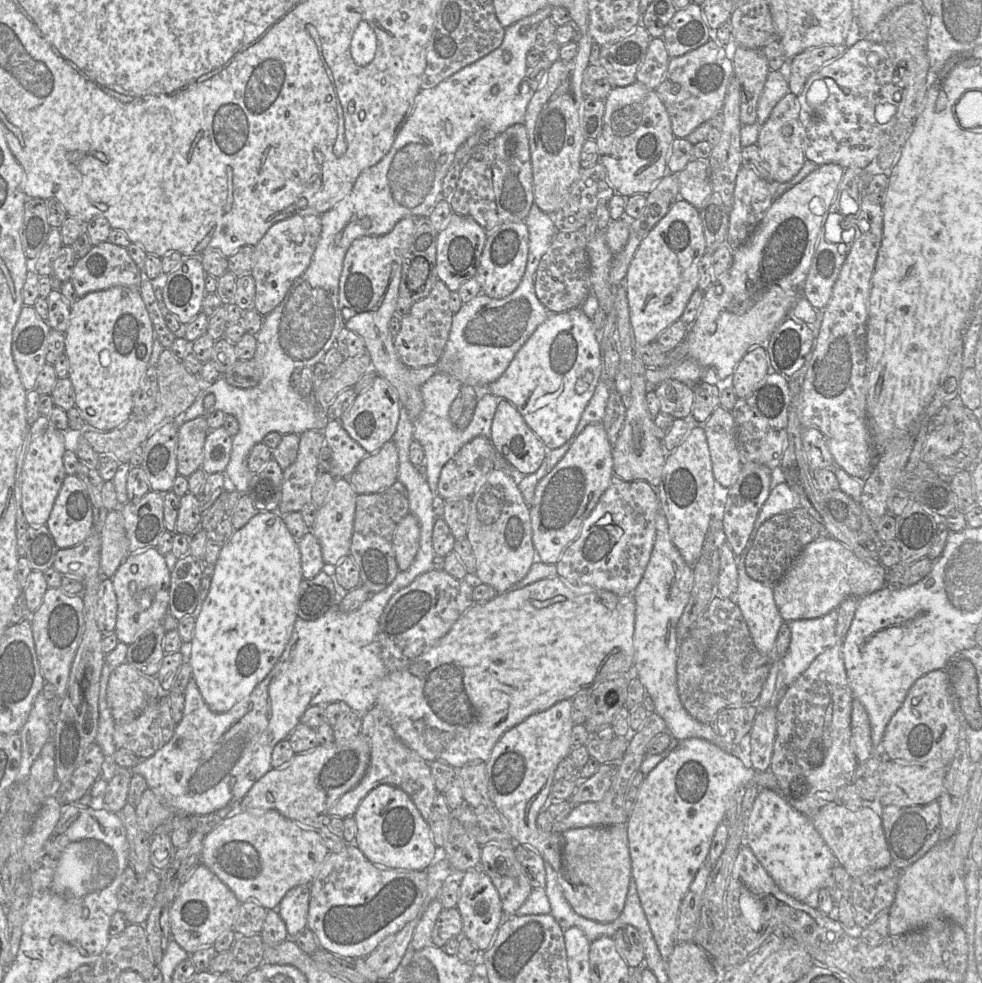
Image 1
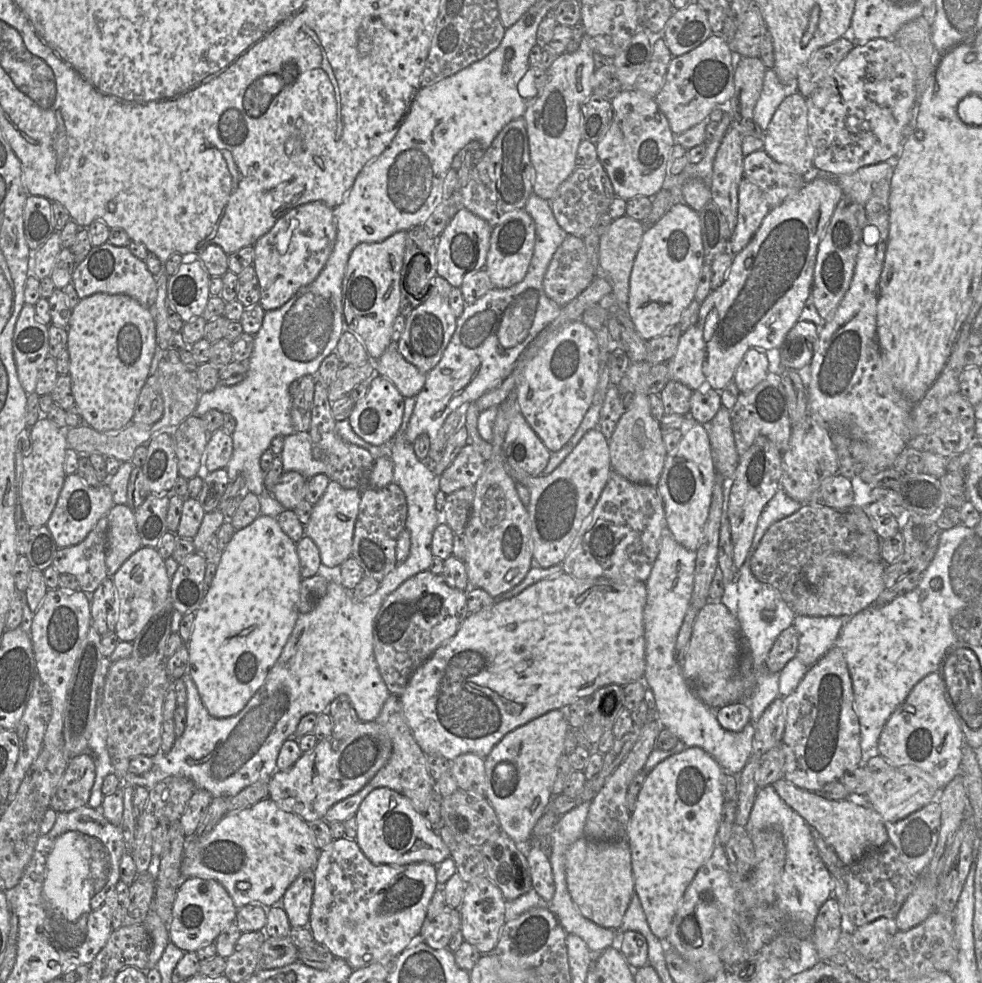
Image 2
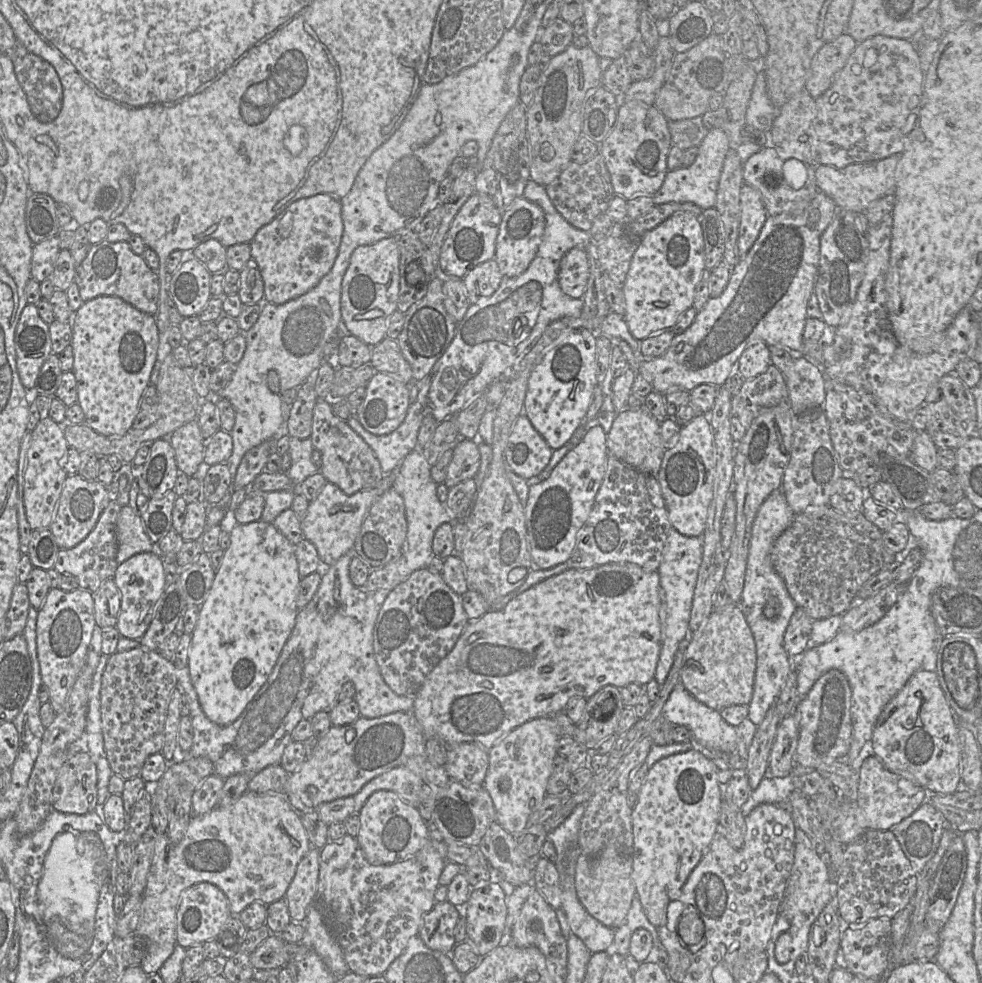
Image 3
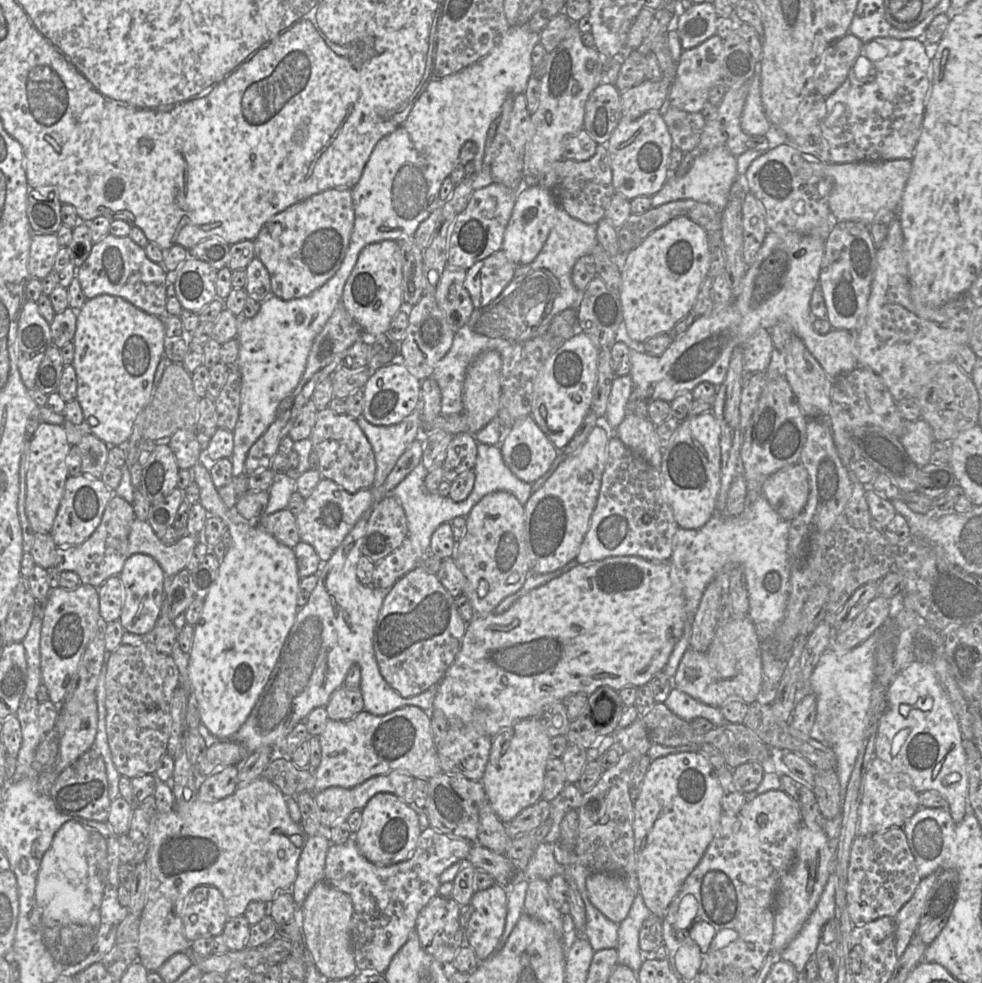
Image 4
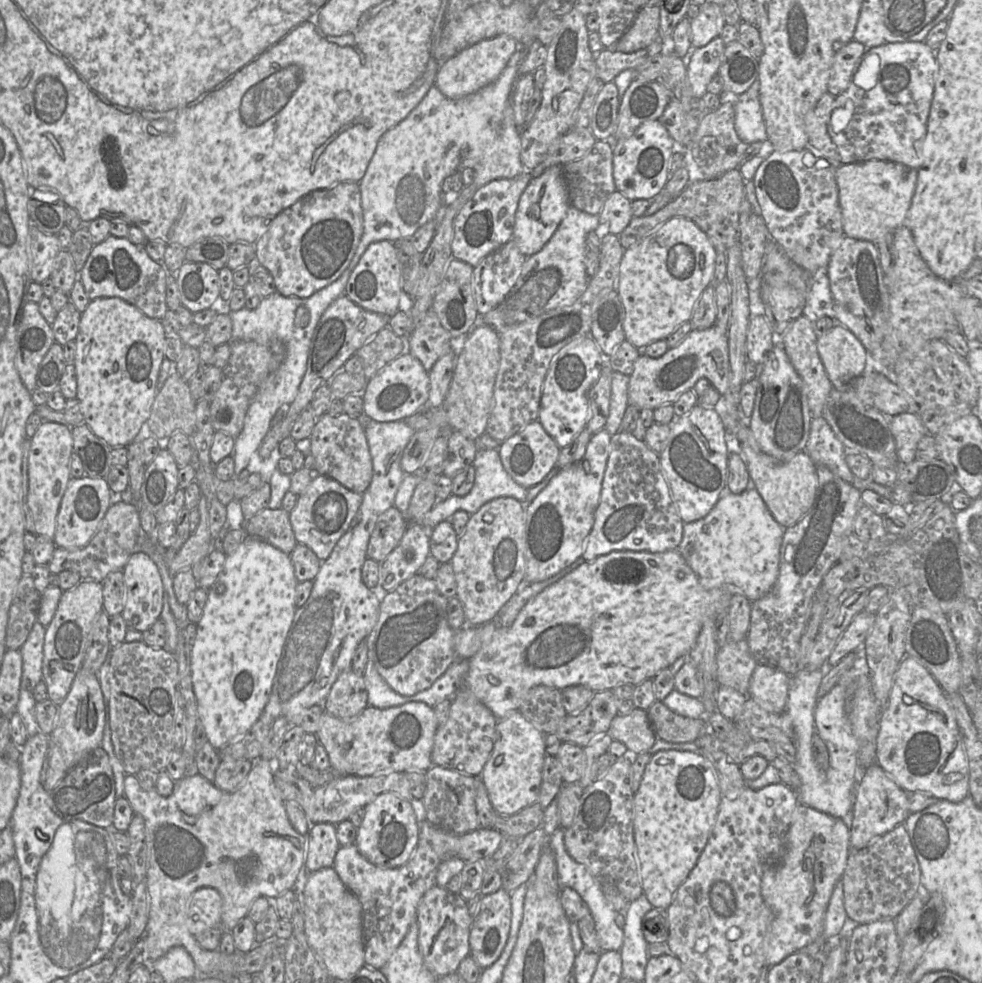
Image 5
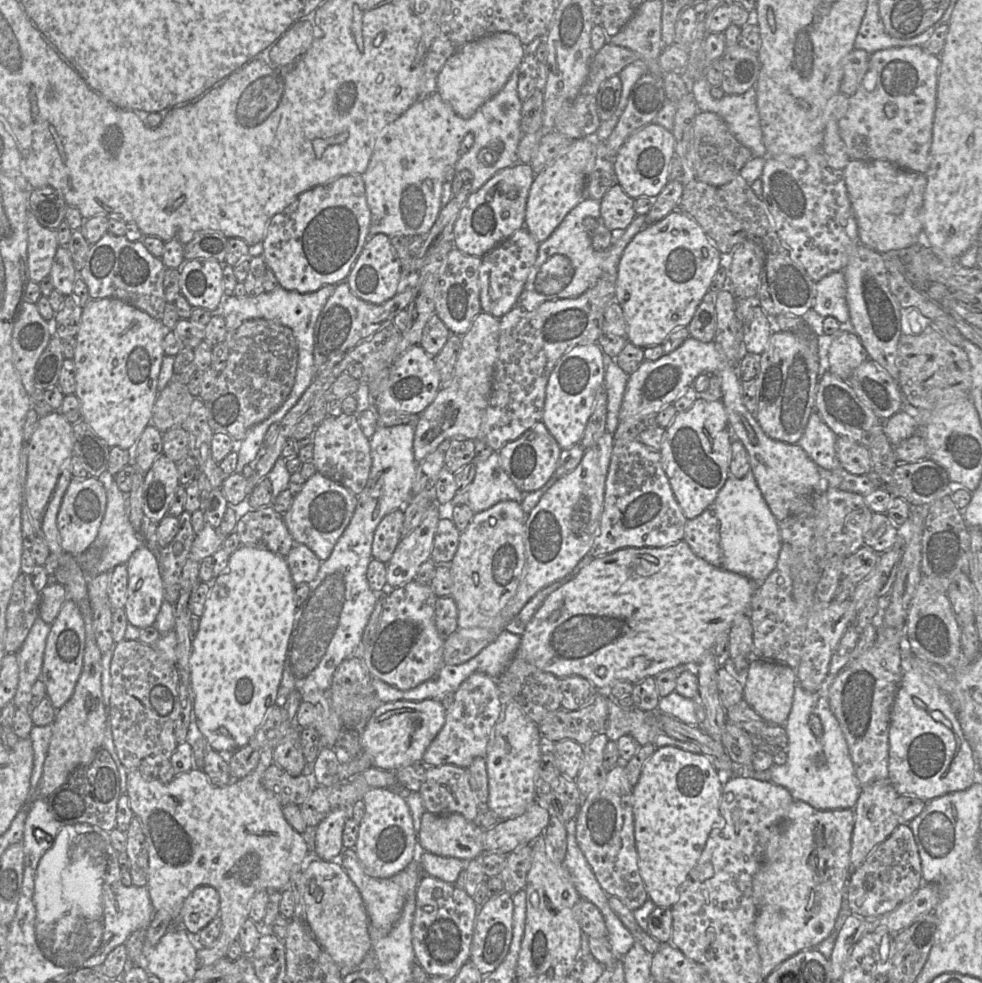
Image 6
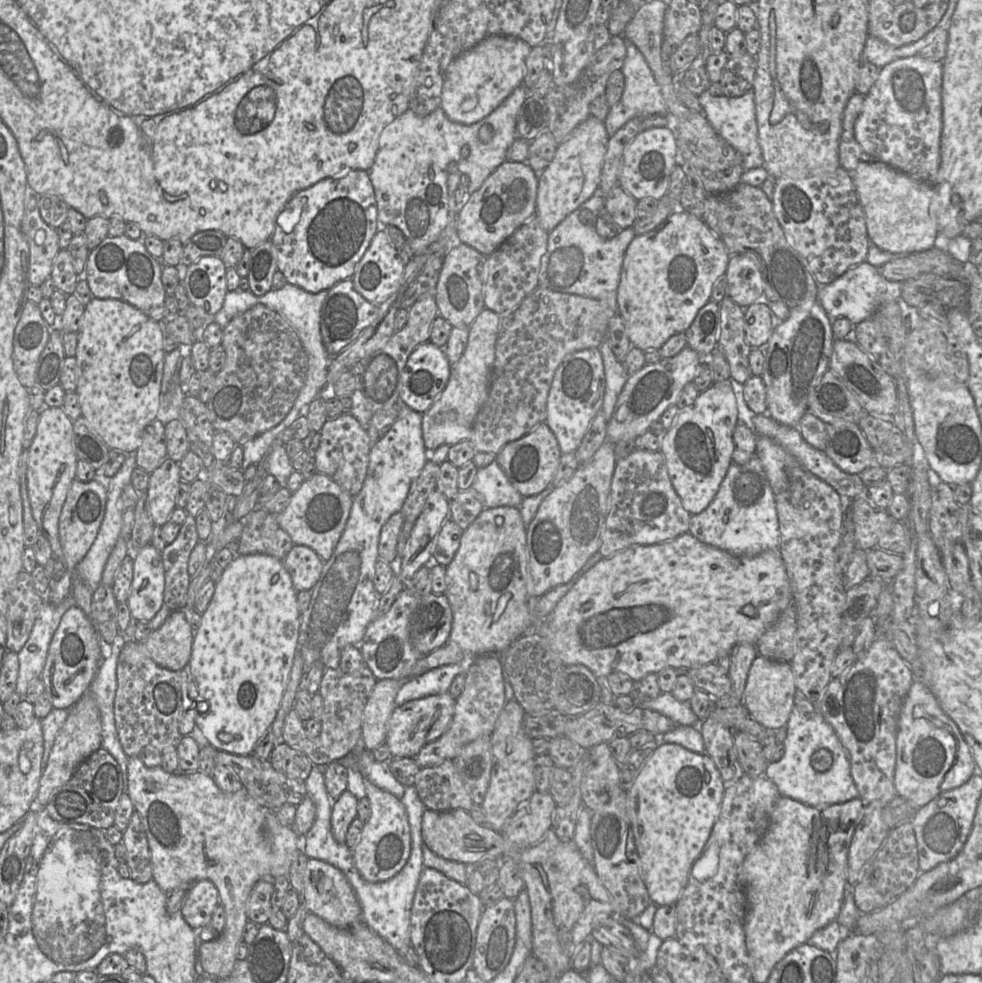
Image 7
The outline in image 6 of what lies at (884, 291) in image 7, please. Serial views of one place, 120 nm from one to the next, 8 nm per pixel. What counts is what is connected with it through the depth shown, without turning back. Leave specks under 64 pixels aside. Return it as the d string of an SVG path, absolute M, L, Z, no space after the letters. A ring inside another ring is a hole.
M833 272L816 283L812 309L822 318L832 316L840 323L850 320L843 272Z

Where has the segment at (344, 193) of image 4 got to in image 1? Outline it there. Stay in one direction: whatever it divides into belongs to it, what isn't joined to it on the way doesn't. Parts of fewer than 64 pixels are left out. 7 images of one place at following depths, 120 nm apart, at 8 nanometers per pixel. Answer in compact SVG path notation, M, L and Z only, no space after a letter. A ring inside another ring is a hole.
M293 215L273 224L254 247L250 274L255 280L254 308L262 316L269 314L284 299L294 280L309 266L321 234L319 215Z

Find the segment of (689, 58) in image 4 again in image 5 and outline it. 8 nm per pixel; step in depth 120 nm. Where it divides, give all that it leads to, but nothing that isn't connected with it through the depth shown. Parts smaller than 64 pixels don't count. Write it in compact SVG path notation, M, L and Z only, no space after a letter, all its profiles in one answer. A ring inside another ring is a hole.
M716 37L703 47L693 48L687 64L687 78L694 99L701 100L712 78L719 74L725 46L723 40Z

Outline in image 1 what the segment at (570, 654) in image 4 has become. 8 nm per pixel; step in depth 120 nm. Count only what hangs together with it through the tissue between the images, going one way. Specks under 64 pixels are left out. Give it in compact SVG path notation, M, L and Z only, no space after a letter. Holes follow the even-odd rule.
M560 576L544 578L517 590L498 593L487 602L474 603L436 644L418 656L406 668L387 673L381 681L376 705L381 706L386 712L396 735L427 762L445 762L457 770L472 762L486 763L490 758L494 745L501 736L530 715L547 710L559 701L572 700L578 694L591 694L604 680L633 675L635 602L632 595L617 595L602 589L595 589L587 594L576 595L568 587L568 584L571 583ZM557 595L563 596L564 600L550 604L545 608L534 608L531 603L532 599L545 601Z

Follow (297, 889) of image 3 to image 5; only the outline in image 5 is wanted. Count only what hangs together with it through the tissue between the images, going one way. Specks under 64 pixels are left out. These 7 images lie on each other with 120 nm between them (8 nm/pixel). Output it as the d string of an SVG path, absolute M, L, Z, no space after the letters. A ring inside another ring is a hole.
M332 823L311 824L307 834L305 869L308 873L332 867L340 847L336 837L336 825Z

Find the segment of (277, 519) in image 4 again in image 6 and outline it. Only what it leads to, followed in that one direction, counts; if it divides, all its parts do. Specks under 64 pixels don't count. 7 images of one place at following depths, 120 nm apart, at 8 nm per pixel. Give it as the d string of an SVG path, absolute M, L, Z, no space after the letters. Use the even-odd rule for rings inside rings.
M272 505L250 509L236 523L242 546L269 550L286 557L295 542L285 524L284 514Z

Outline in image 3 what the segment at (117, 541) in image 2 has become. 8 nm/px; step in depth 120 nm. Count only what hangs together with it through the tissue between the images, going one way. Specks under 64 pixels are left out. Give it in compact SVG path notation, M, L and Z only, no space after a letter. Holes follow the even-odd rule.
M129 505L121 508L117 518L118 564L123 563L135 554L152 552L159 555L164 562L174 562L172 557L164 557L144 529L141 514L135 512Z

